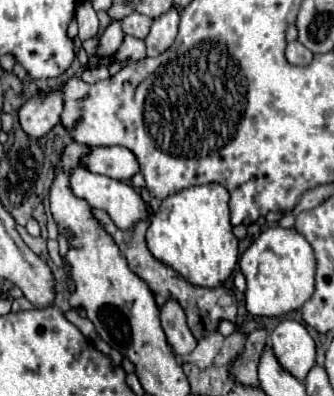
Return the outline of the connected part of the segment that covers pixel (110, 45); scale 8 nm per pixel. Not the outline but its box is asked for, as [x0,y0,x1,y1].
[95,20,125,62]

